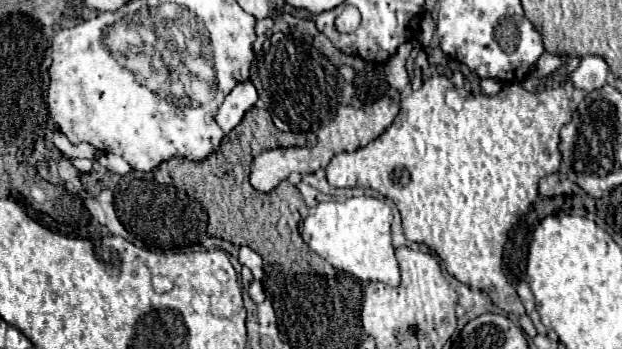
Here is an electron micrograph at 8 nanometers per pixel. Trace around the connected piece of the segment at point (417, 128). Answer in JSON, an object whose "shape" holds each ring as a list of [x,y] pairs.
{"shape":[[[437,75],[401,101],[399,115],[381,137],[353,153],[335,155],[325,173],[333,187],[371,187],[391,199],[401,213],[403,233],[409,241],[425,243],[441,257],[451,277],[481,289],[505,313],[523,315],[517,291],[501,273],[503,247],[509,229],[535,201],[539,179],[559,171],[559,131],[569,121],[569,97],[563,87],[529,93],[521,85],[507,85],[499,95],[485,97],[463,88],[458,91],[447,77]]]}

